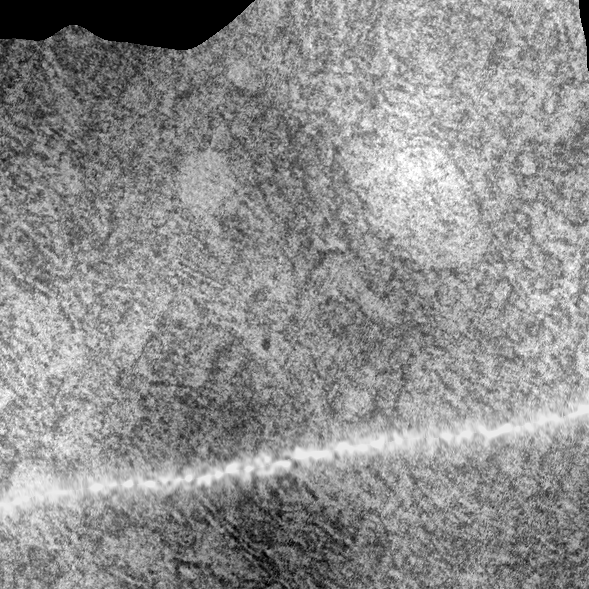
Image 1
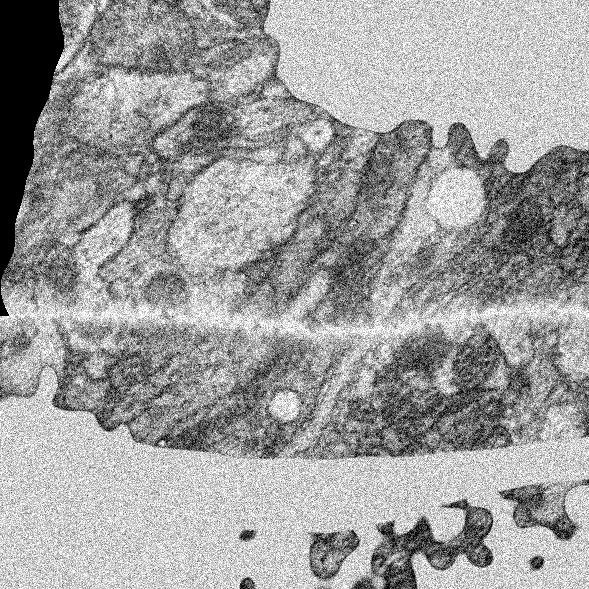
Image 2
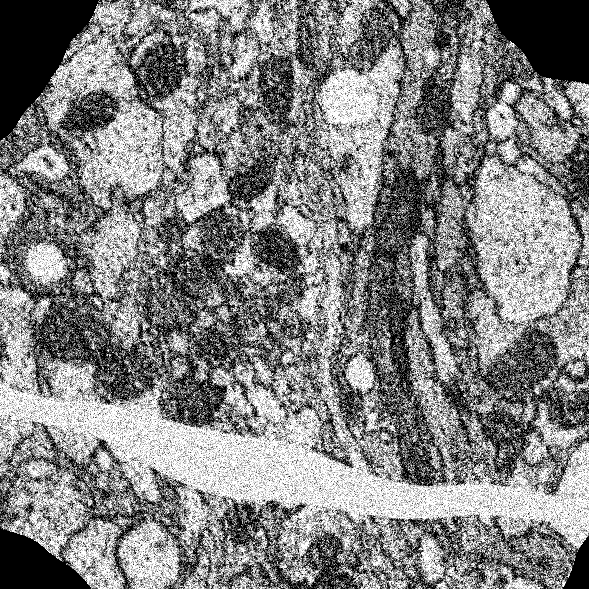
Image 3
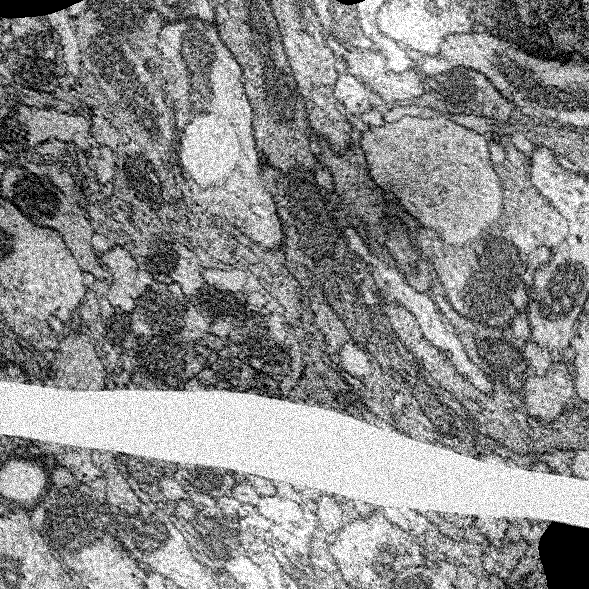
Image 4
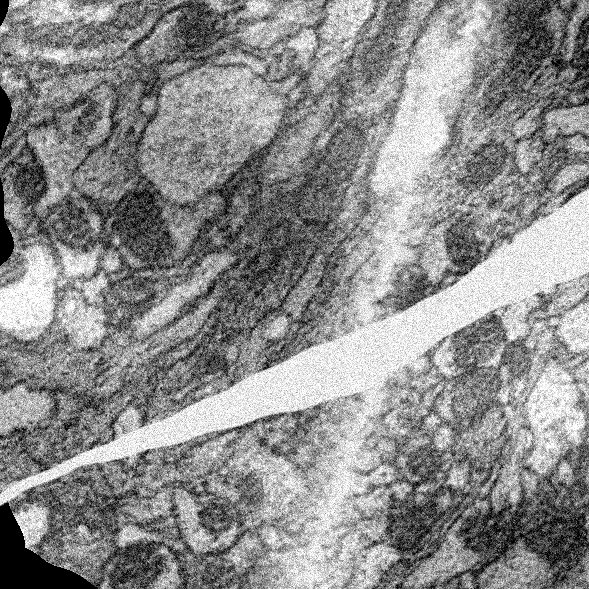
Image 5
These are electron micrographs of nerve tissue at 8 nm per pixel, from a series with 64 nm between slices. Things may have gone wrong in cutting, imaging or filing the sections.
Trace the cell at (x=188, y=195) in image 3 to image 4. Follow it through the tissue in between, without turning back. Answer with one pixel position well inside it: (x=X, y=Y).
(x=131, y=279)

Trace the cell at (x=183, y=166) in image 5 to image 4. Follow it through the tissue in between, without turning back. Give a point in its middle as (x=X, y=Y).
(x=438, y=167)

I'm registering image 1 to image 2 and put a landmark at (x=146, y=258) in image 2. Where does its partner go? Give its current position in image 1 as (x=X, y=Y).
(x=514, y=259)

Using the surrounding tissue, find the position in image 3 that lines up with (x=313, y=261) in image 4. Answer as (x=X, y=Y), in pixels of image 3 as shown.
(x=375, y=256)

